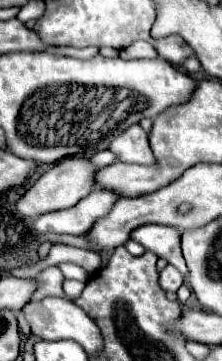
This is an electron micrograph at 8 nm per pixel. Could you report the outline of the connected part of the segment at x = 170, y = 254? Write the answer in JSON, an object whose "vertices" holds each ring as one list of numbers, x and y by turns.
{"vertices":[[146,224,136,228,130,234,132,240,140,242,146,250,154,252,158,258,168,260,174,264,182,274,186,274,186,262,182,258,180,250,180,232,172,226,160,226,160,224]]}

